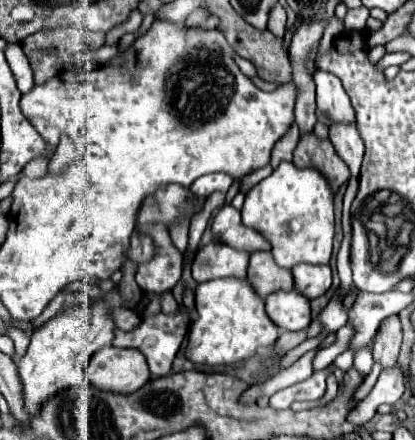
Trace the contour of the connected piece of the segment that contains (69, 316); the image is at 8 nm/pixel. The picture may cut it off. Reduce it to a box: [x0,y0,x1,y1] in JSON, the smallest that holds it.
[17,293,127,419]

